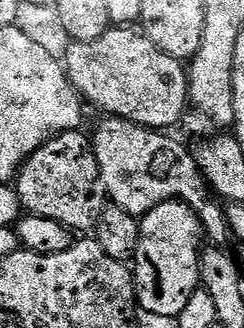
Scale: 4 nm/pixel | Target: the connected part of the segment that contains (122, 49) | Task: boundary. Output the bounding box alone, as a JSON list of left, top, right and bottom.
[62,27,190,131]

